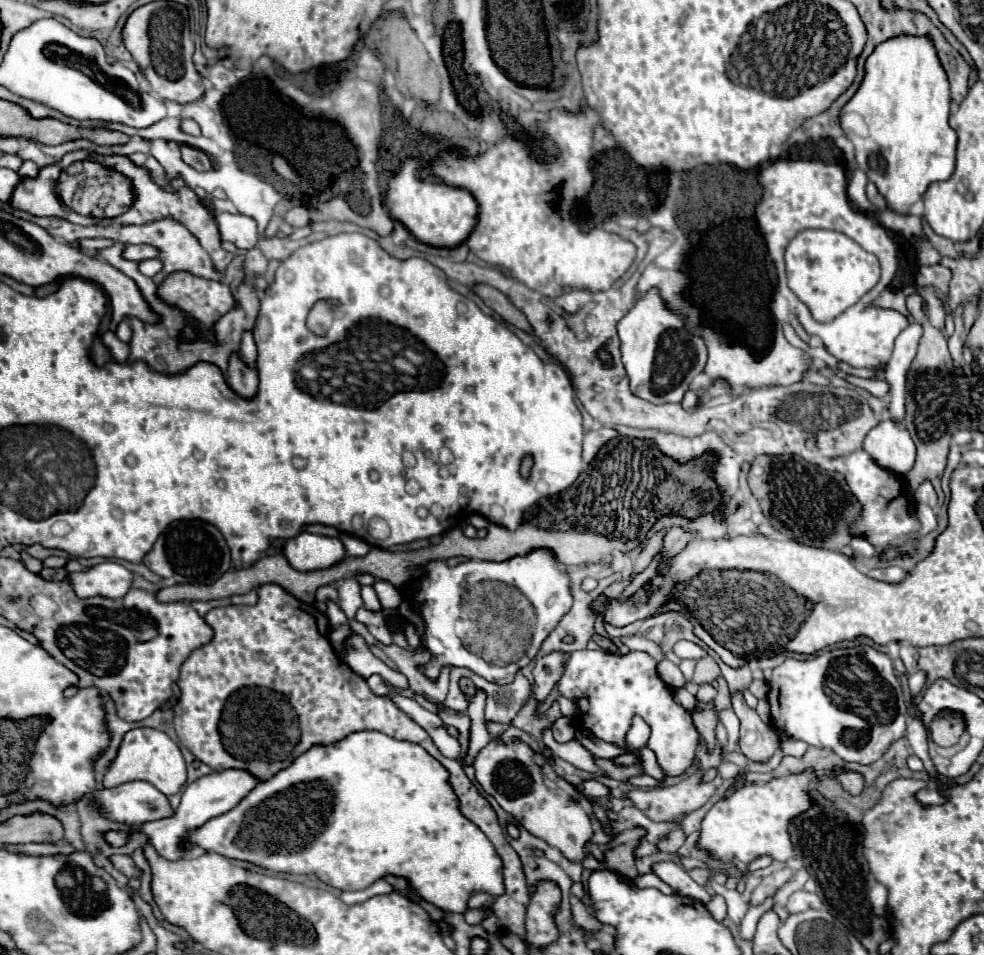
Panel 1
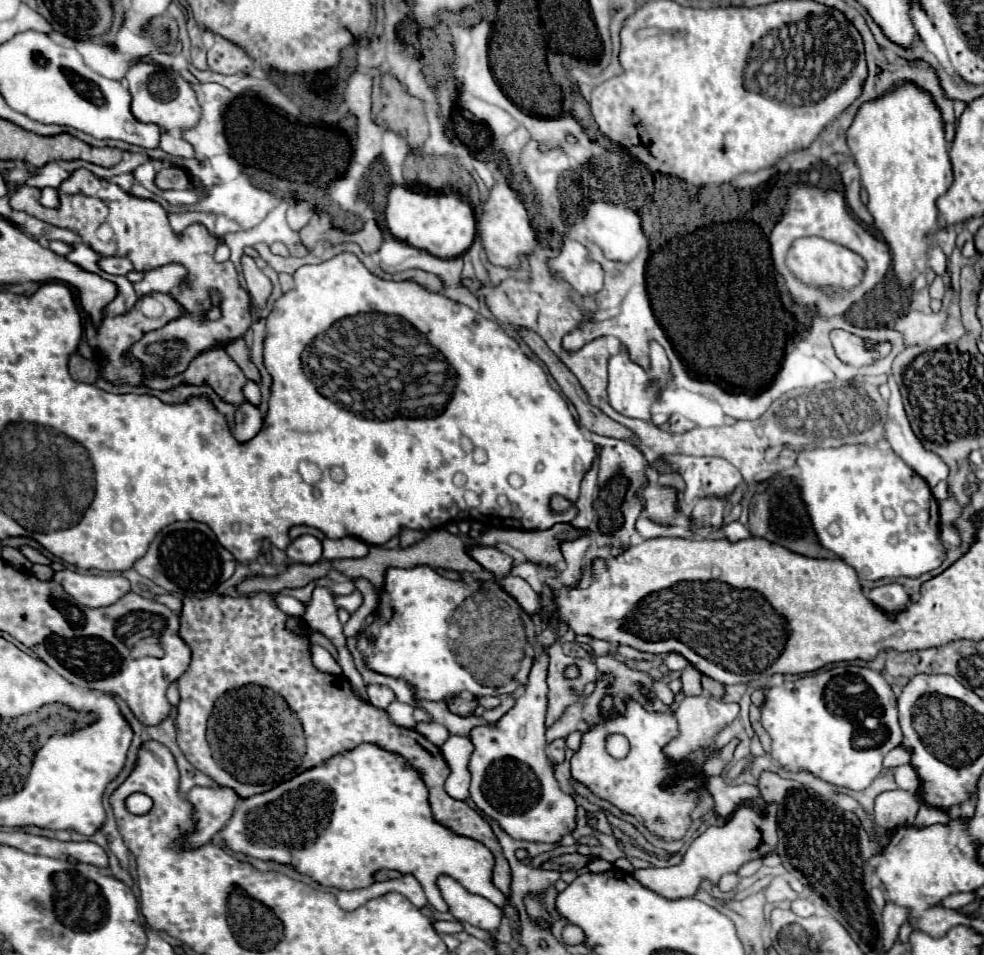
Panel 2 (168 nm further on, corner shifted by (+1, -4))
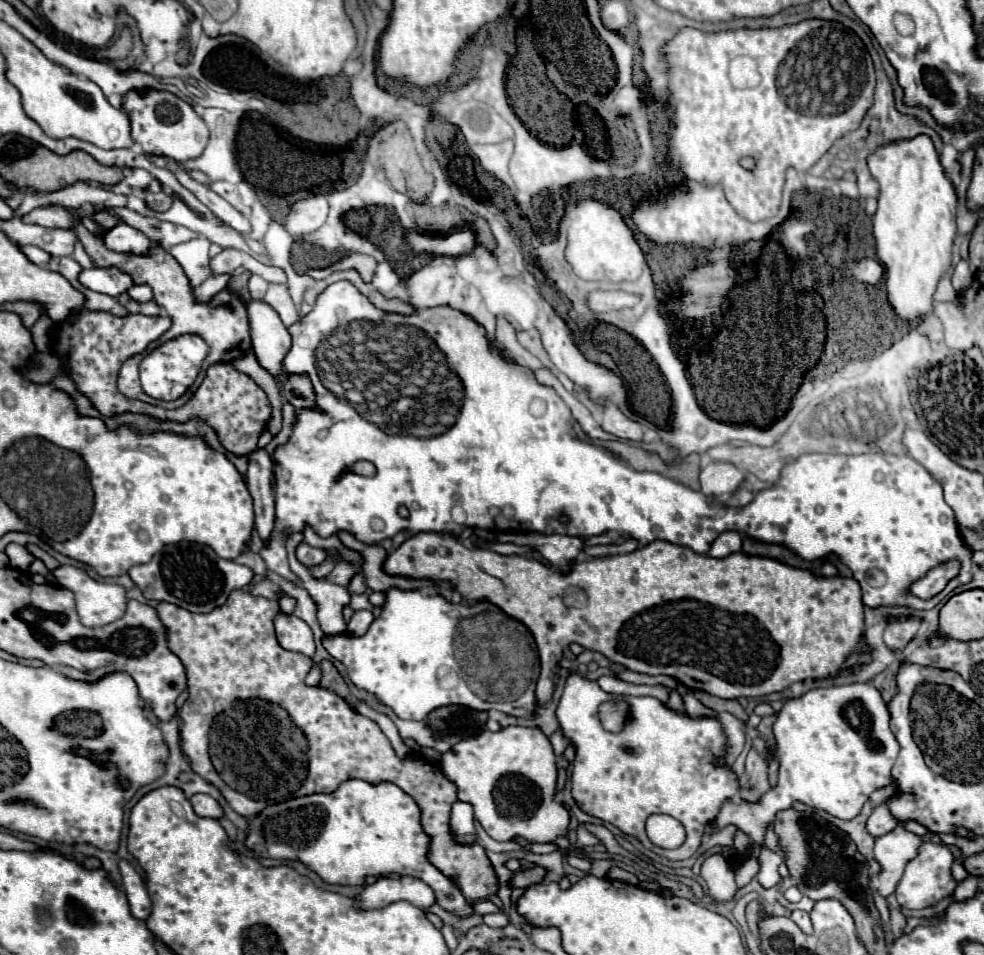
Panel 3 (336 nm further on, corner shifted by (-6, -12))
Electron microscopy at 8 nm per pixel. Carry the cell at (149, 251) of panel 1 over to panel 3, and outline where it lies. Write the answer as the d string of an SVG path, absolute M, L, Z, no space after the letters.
M116 267L84 269L82 275L80 275L80 283L94 289L94 291L112 295L112 297L118 297L120 293L128 291L134 285L130 275L126 275L124 271L120 271Z

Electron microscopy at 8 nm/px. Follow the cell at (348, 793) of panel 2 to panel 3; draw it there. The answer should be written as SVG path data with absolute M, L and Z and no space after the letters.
M348 779L340 783L340 787L332 793L312 793L296 799L288 799L276 805L266 807L256 817L248 819L248 835L246 835L246 847L252 849L258 857L274 857L278 861L300 861L306 867L310 867L314 873L318 873L328 885L354 885L362 887L366 885L368 875L410 875L416 879L422 879L432 887L436 893L436 903L458 915L468 917L472 913L486 915L486 913L500 913L502 909L494 905L492 901L476 901L474 905L462 895L458 883L450 879L448 875L442 875L438 867L434 867L428 859L430 853L430 835L422 831L422 811L418 803L404 793L394 783L370 783L364 779Z

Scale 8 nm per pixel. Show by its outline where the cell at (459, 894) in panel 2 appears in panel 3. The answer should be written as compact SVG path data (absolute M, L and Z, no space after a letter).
M504 913L484 915L484 917L482 917L482 921L484 921L488 927L496 927L496 929L500 929L500 927L506 927L506 925L508 925L508 919L506 919L506 915L504 915Z

